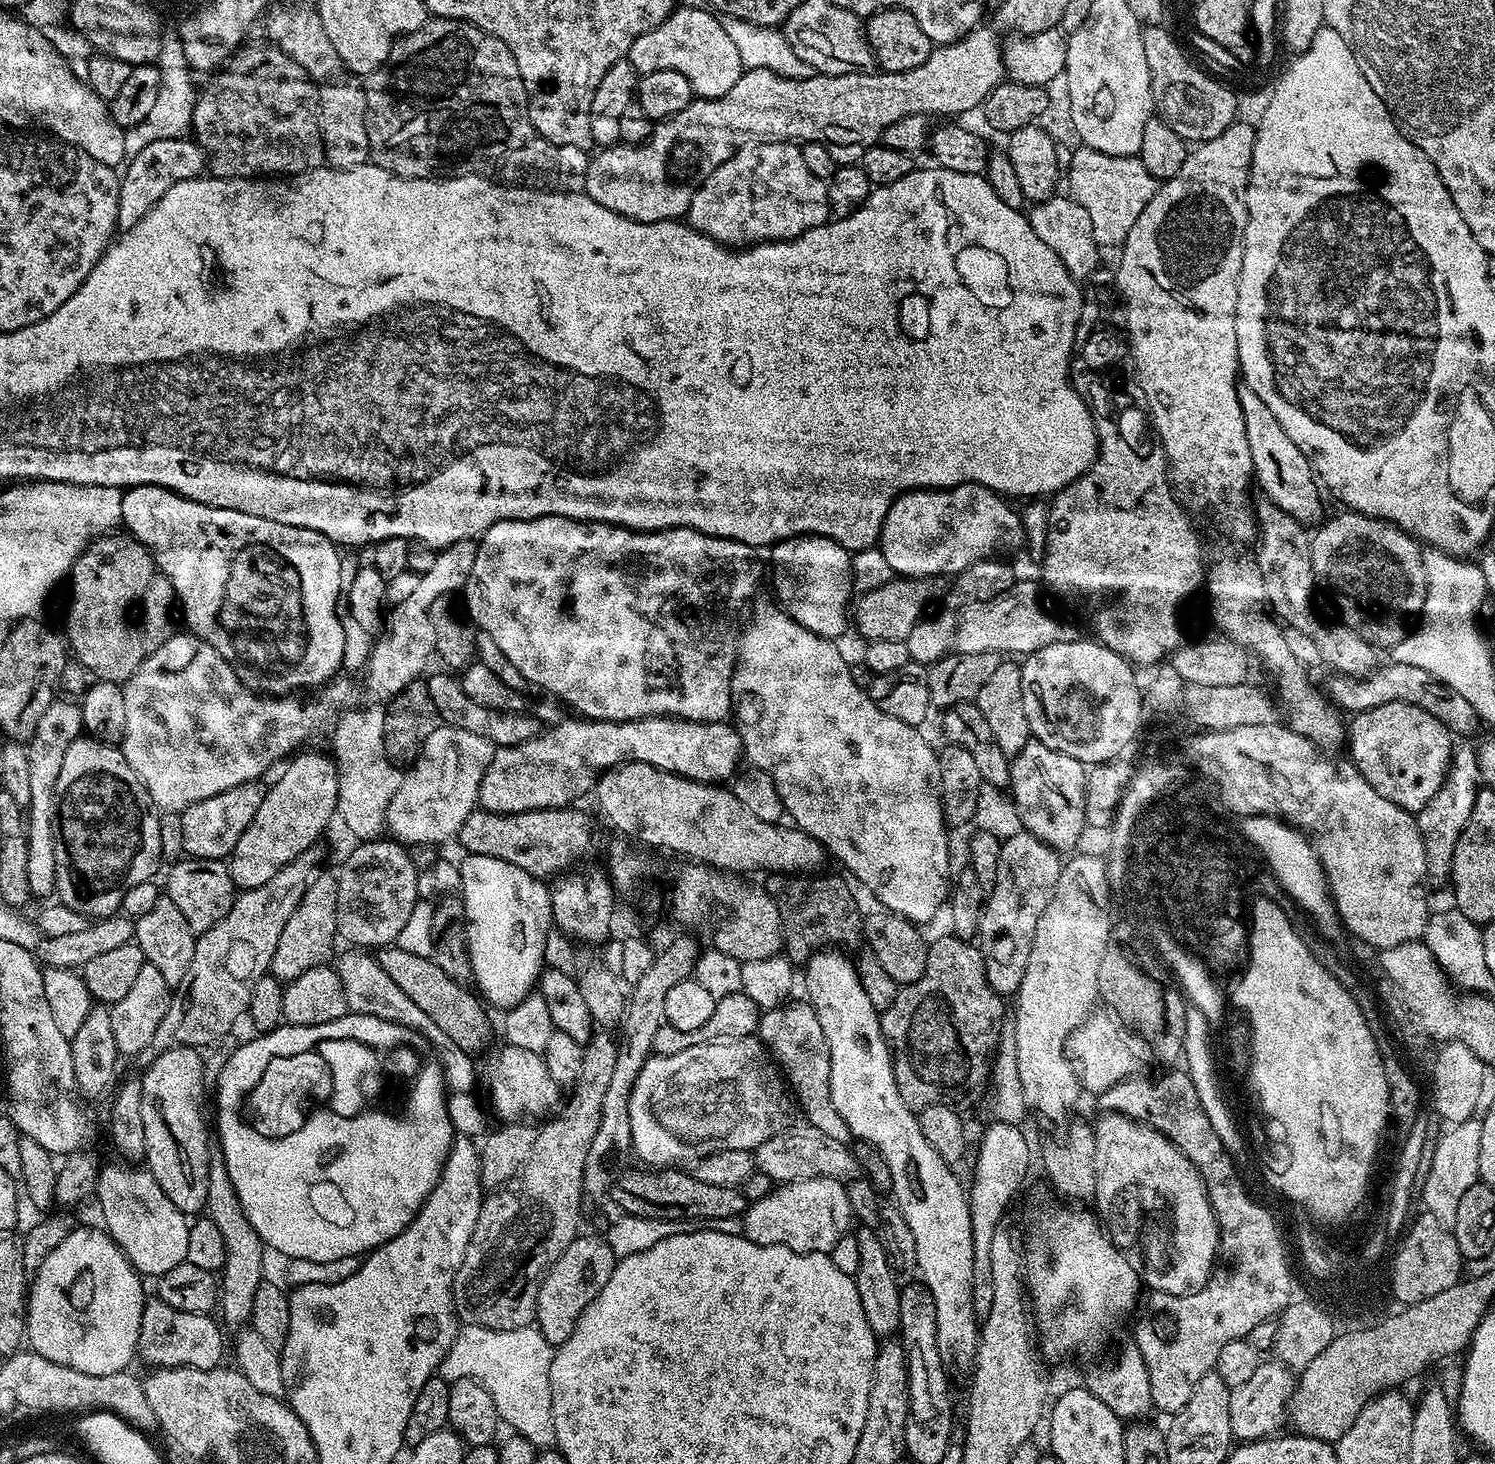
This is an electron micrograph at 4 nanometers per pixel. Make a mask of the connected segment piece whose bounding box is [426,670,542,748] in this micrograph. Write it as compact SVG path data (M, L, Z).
M439 670L432 677L427 677L428 693L434 702L434 710L438 710L441 721L447 727L458 730L470 730L470 734L478 734L486 738L496 748L518 746L518 742L528 742L530 738L540 735L542 723L536 716L528 716L527 711L505 712L490 706L481 706L478 702L466 698L466 690L462 690L459 679L447 671Z

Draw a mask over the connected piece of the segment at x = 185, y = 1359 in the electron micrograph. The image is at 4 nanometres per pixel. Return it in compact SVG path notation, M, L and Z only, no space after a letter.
M159 1298L147 1301L142 1310L140 1327L139 1359L157 1368L214 1368L224 1356L224 1336L220 1333L221 1325L212 1321L208 1314L190 1314L179 1312Z

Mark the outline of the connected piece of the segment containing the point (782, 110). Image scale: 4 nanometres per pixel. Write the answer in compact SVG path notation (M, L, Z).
M981 26L975 28L963 40L955 40L949 44L933 47L930 58L926 58L926 62L922 62L922 66L914 66L914 70L906 70L905 72L886 72L883 70L877 72L851 72L850 74L842 74L838 78L815 74L805 80L792 80L772 73L768 69L747 69L740 75L738 82L734 82L734 86L730 86L730 90L726 90L726 94L709 100L703 98L693 99L692 104L686 106L686 110L678 110L678 114L659 121L653 127L650 138L646 138L646 142L641 144L621 144L617 142L611 146L601 147L597 151L600 153L597 156L593 155L588 161L584 192L590 198L594 198L594 202L598 202L598 206L606 206L606 210L614 210L614 214L622 214L626 218L637 220L638 222L662 222L663 220L680 220L687 213L690 202L694 198L696 191L702 186L702 182L706 182L706 178L710 178L710 174L714 174L714 170L718 170L718 166L722 166L722 162L726 162L726 158L730 158L738 149L744 148L747 144L783 144L785 142L813 140L822 146L826 146L826 150L830 150L830 158L834 158L837 165L857 163L864 157L868 148L881 143L884 129L894 126L894 122L898 122L898 118L906 118L910 114L918 114L929 118L935 118L935 116L944 116L940 118L960 118L963 112L972 112L975 108L977 111L983 105L984 99L1005 79L1004 63L1001 60L1001 45L1001 37L996 37L994 29Z

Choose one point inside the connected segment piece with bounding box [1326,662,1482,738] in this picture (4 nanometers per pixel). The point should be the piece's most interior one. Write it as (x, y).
(1390, 682)

